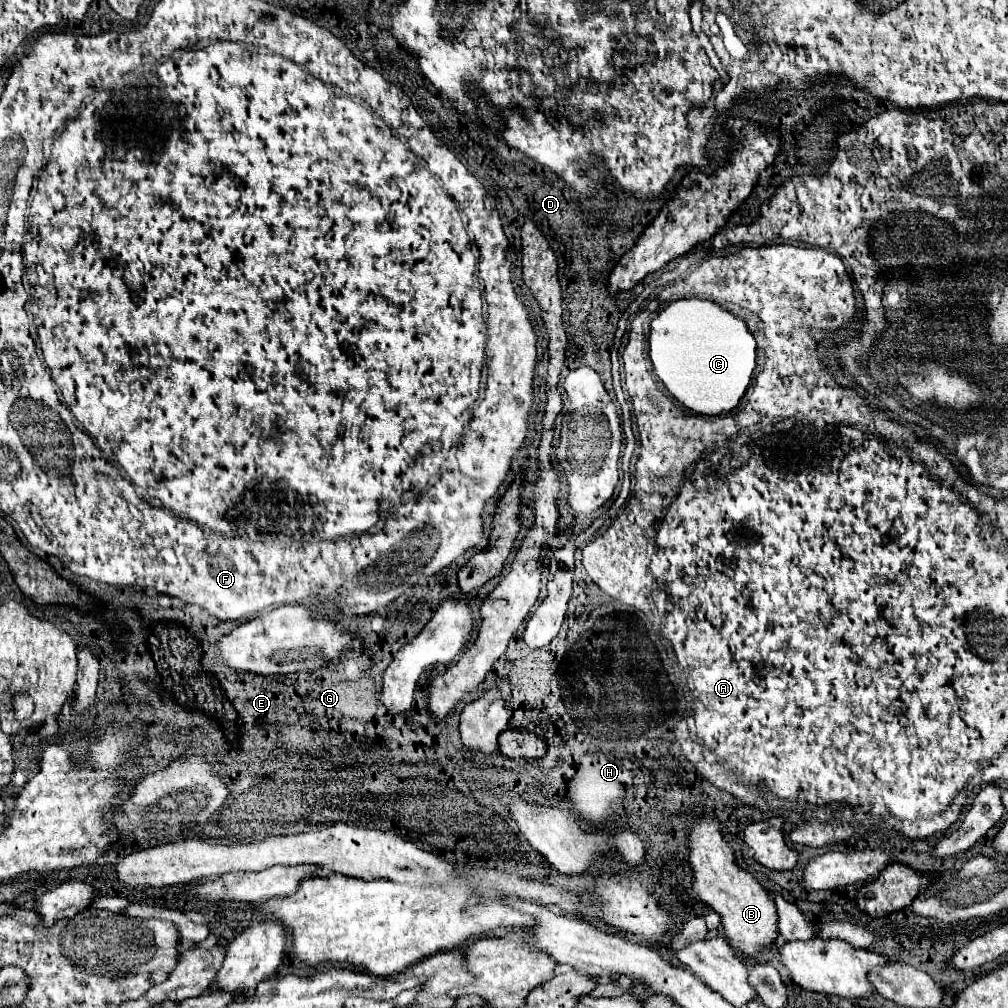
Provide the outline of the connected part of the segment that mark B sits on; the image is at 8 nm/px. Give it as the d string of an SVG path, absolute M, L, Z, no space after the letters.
M701 815L689 825L687 863L691 869L693 891L703 903L707 903L713 911L721 915L721 923L731 945L735 945L747 955L753 955L761 947L771 945L775 941L777 937L775 903L771 901L767 891L759 885L759 881L735 863L733 849L723 839L719 823L713 817Z

